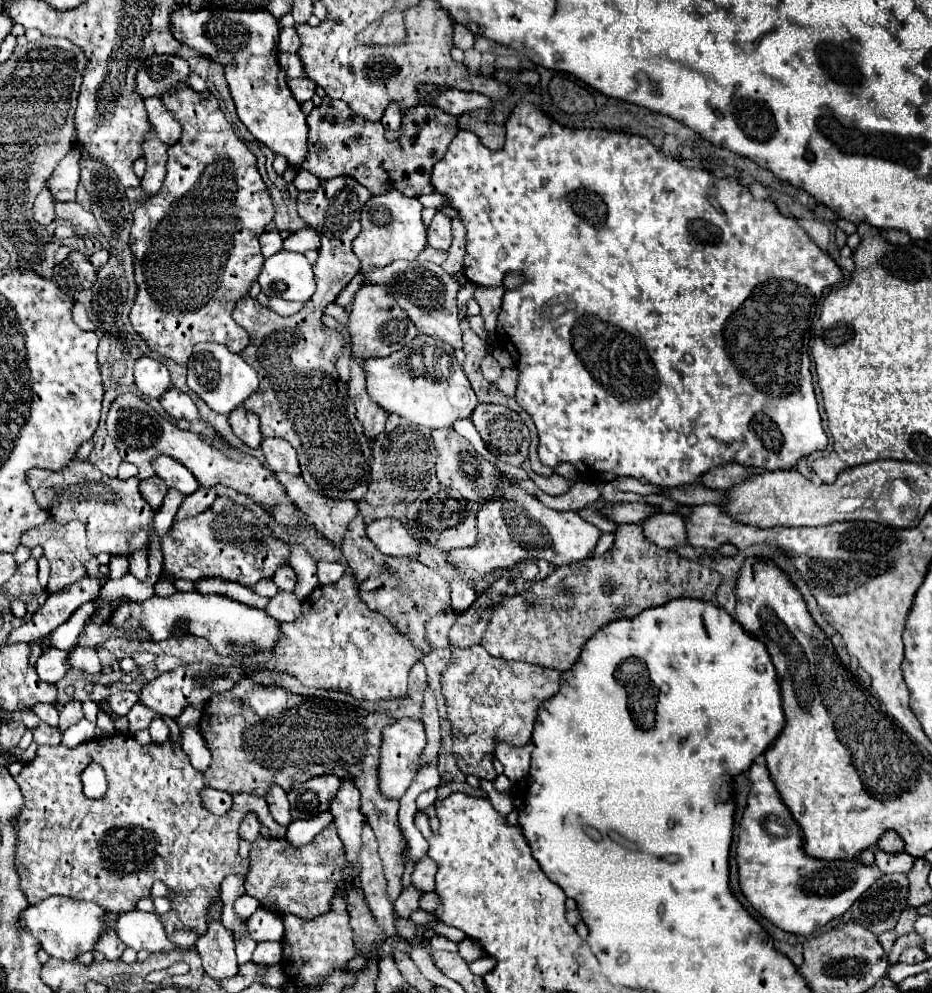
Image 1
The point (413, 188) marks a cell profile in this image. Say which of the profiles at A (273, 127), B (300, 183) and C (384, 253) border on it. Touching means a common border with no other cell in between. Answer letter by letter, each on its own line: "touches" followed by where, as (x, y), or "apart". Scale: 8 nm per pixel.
A: touches (306, 140)
B: touches (310, 172)
C: touches (396, 190)

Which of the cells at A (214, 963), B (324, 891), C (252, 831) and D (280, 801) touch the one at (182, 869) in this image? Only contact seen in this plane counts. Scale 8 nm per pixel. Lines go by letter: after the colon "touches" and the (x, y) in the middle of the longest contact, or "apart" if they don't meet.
A: touches (207, 928)
B: touches (249, 867)
C: touches (243, 819)
D: touches (272, 814)

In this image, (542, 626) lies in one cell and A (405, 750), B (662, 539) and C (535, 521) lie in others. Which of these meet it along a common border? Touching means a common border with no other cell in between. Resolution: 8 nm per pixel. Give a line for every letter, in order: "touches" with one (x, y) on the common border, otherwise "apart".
A: apart
B: touches (653, 542)
C: touches (574, 563)

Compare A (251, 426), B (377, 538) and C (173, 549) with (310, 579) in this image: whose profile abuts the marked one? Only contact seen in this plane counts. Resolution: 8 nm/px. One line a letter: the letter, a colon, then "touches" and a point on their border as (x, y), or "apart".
A: apart
B: apart
C: touches (289, 554)

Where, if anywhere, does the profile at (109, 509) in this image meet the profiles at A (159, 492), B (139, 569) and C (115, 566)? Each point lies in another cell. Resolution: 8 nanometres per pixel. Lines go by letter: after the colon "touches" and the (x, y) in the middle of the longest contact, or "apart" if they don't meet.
A: touches (144, 499)
B: touches (135, 551)
C: touches (120, 554)

